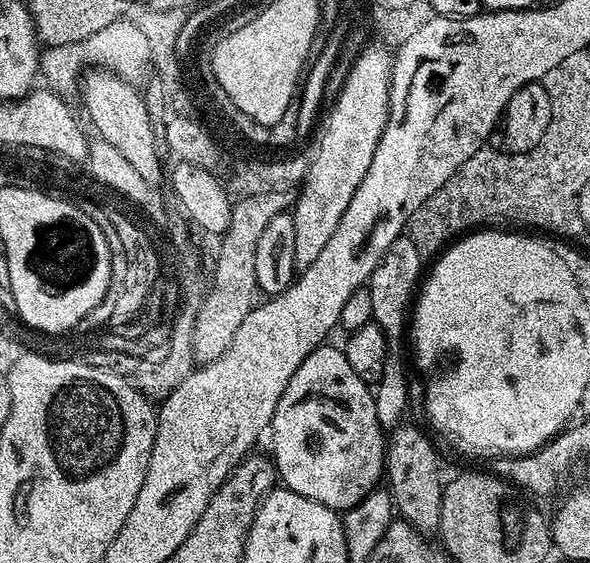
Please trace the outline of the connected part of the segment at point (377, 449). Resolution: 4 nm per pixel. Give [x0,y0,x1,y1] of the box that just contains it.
[271,344,386,512]

